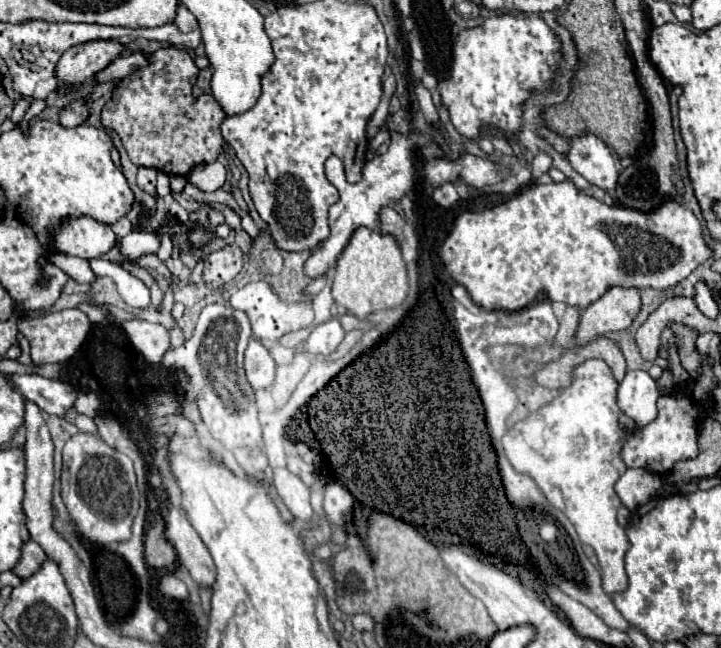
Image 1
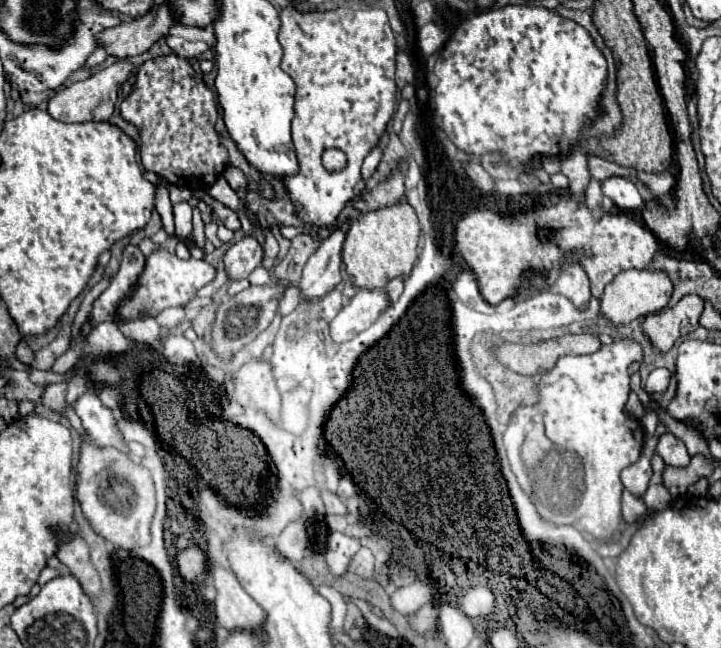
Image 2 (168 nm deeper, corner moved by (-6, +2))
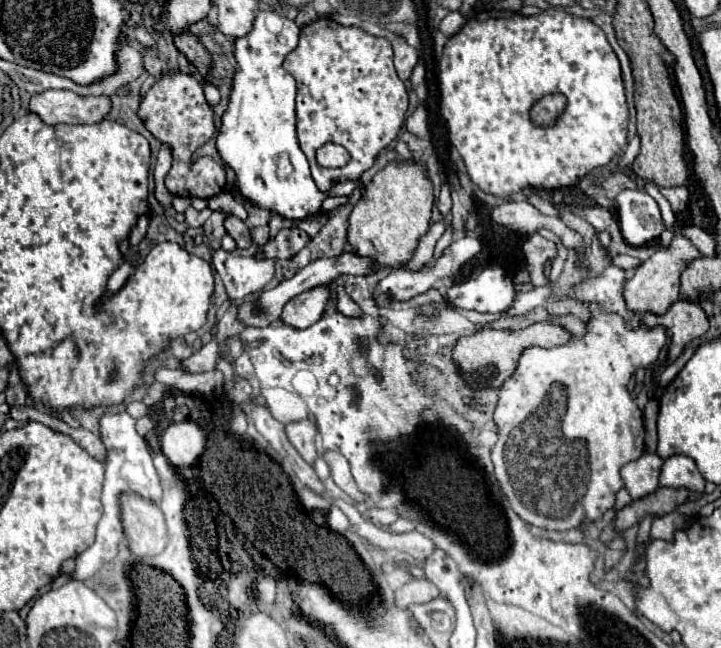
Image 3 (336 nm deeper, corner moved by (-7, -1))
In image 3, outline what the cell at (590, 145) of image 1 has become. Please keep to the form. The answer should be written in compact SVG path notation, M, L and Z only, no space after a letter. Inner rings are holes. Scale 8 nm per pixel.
M644 189L622 191L616 197L616 211L622 237L630 247L640 247L664 231L660 207Z

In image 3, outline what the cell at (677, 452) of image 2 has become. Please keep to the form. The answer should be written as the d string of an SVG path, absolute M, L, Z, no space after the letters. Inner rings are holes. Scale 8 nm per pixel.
M674 455L664 461L662 473L660 473L660 485L672 487L672 489L690 489L696 493L704 493L704 477L696 469L696 463L690 457Z

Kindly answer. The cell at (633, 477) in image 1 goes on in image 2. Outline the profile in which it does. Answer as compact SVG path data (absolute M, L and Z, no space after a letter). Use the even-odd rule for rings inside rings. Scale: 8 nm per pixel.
M661 424L661 426L657 428L655 438L651 438L651 440L647 440L647 442L645 442L645 446L643 446L645 450L643 450L643 454L641 454L639 462L635 462L635 464L627 466L627 468L621 472L621 482L623 482L625 490L629 490L633 496L643 496L643 494L645 494L645 490L647 490L647 484L649 484L649 478L651 478L651 464L649 464L649 456L651 456L651 452L653 452L655 444L657 444L659 434L663 434L665 430L667 430L667 428Z

